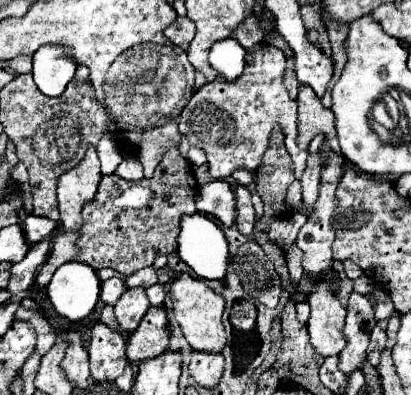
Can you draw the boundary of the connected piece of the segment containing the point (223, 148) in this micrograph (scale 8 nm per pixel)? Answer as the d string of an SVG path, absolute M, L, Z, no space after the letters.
M259 43L247 49L245 61L245 71L237 81L217 77L213 83L205 83L203 89L193 93L179 115L179 133L183 133L191 145L207 153L209 175L213 179L225 179L235 169L255 171L268 147L271 129L281 125L285 147L293 159L295 177L299 179L309 153L297 145L297 101L287 95L283 85L285 55L273 45Z

